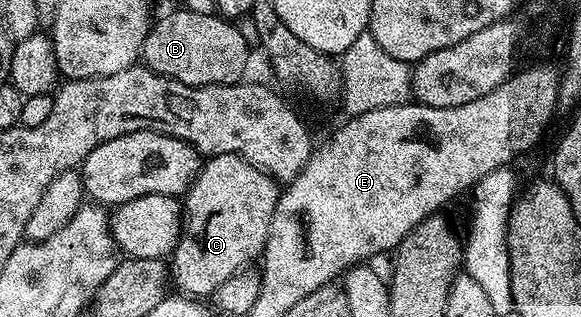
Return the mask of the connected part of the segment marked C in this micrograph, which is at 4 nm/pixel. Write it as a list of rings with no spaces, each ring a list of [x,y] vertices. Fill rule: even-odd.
[[[227,153],[226,155],[218,155],[217,157],[209,157],[201,164],[200,172],[196,174],[195,179],[192,180],[192,185],[189,187],[186,196],[182,201],[182,232],[180,234],[180,242],[176,244],[176,248],[172,250],[170,254],[170,277],[174,282],[177,290],[183,291],[185,294],[191,295],[197,299],[204,299],[208,296],[215,294],[218,287],[222,287],[222,283],[226,283],[226,279],[230,279],[230,275],[234,275],[240,269],[251,266],[252,261],[261,256],[264,252],[264,244],[268,238],[268,232],[270,231],[270,219],[274,219],[274,207],[278,207],[278,199],[282,192],[281,186],[278,184],[275,177],[272,177],[269,173],[258,168],[256,165],[251,165],[246,159],[242,159],[236,153]]]

